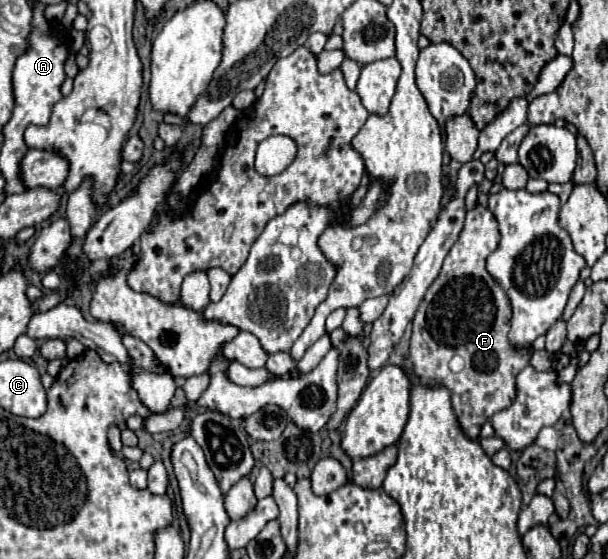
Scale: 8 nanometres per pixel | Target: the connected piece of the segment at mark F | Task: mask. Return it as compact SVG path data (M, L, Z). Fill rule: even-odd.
M476 205L472 211L466 213L464 229L458 237L458 241L448 251L442 271L438 279L428 287L414 319L412 319L412 337L410 337L410 363L412 373L418 377L422 385L440 385L450 391L452 407L458 419L458 425L462 427L464 435L468 439L478 439L482 425L498 411L506 409L516 393L516 375L528 365L530 349L516 351L508 343L508 297L500 287L496 287L496 281L486 271L486 259L496 249L500 241L498 223L496 217L482 205ZM454 355L460 355L464 359L464 369L460 373L452 373L448 363Z

